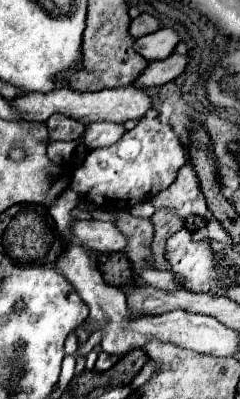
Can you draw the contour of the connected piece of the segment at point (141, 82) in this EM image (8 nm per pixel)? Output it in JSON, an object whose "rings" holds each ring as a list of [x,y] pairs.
{"rings":[[[180,43],[178,49],[174,49],[174,53],[168,59],[160,59],[160,61],[150,61],[148,69],[136,79],[136,87],[160,87],[166,85],[170,81],[174,81],[176,77],[180,77],[186,69],[186,65],[190,63],[190,49],[186,43]]]}

